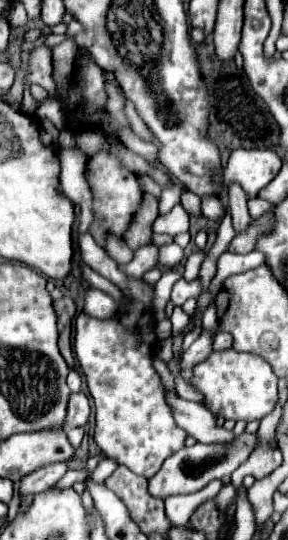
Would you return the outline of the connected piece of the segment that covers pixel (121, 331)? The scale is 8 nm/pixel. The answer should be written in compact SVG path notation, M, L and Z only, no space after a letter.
M90 233L80 235L80 251L86 265L120 287L122 293L134 297L134 307L128 313L116 313L108 321L98 321L84 313L76 319L74 349L96 405L94 441L106 457L116 459L118 465L126 465L132 473L154 475L166 457L184 447L186 431L174 423L170 407L164 401L160 377L150 361L156 347L152 287L140 279L122 275L116 261L106 255Z

